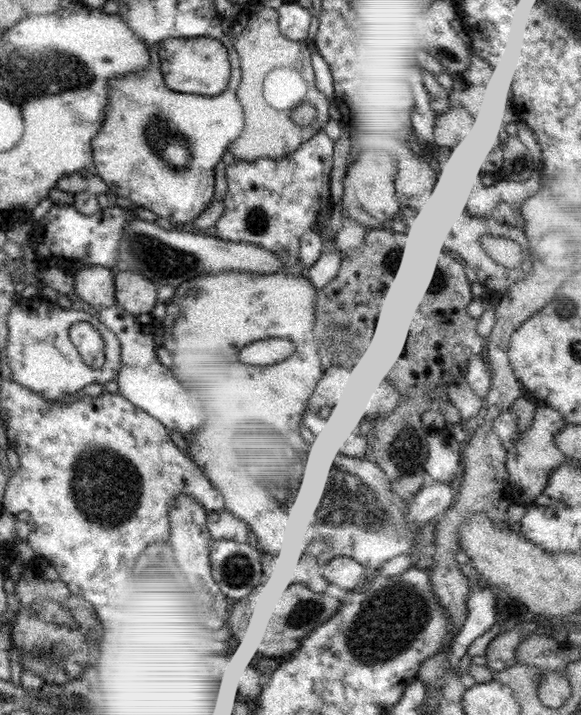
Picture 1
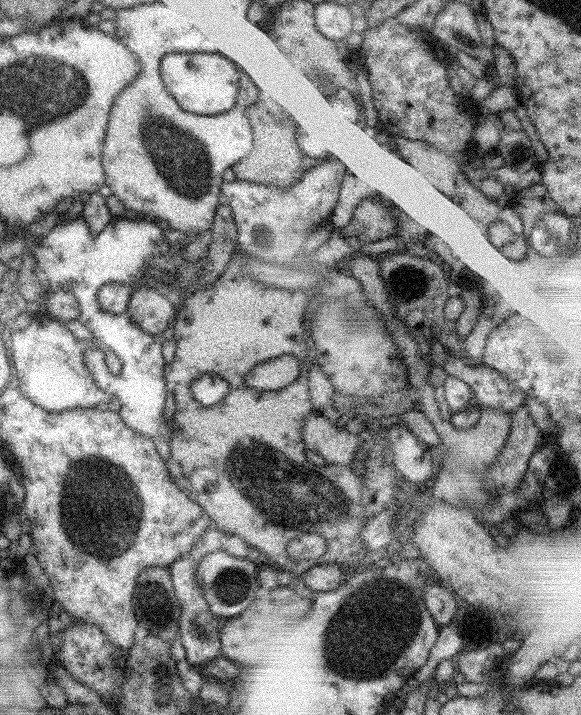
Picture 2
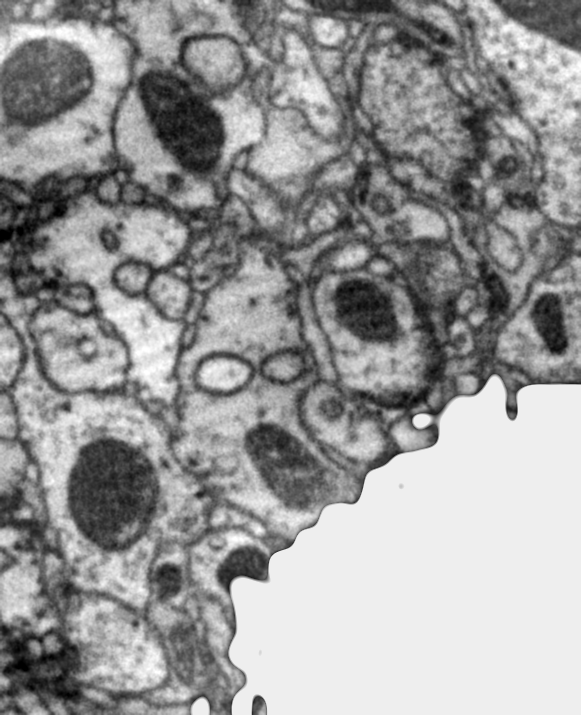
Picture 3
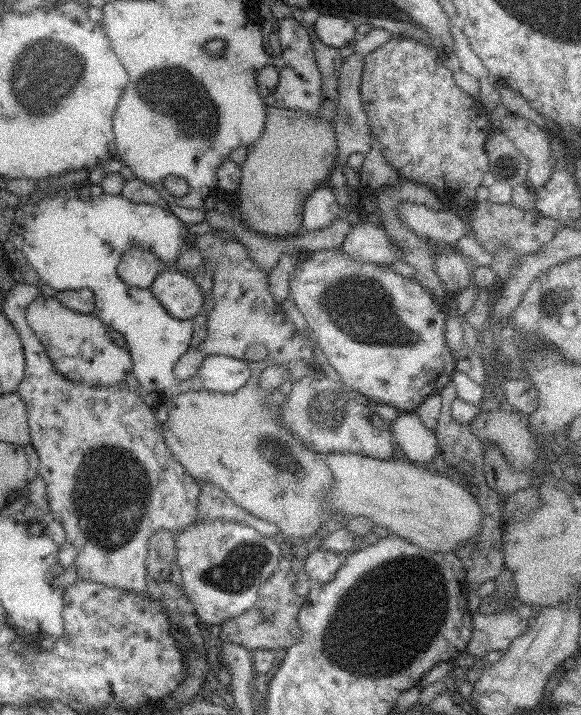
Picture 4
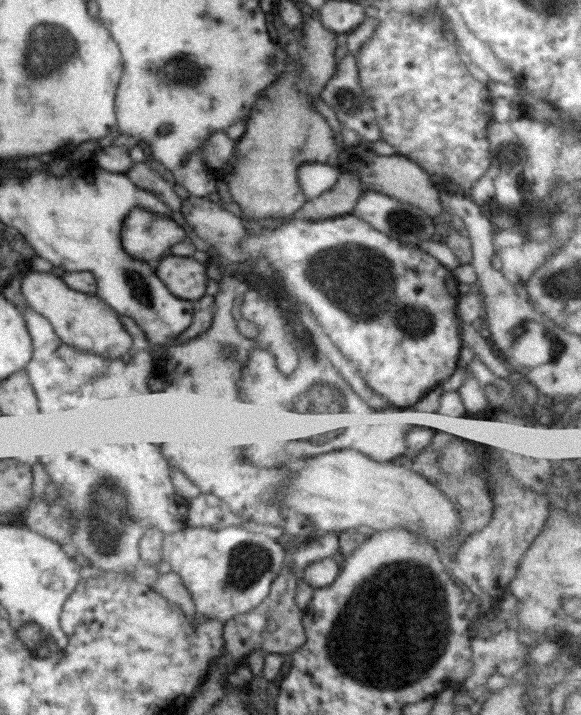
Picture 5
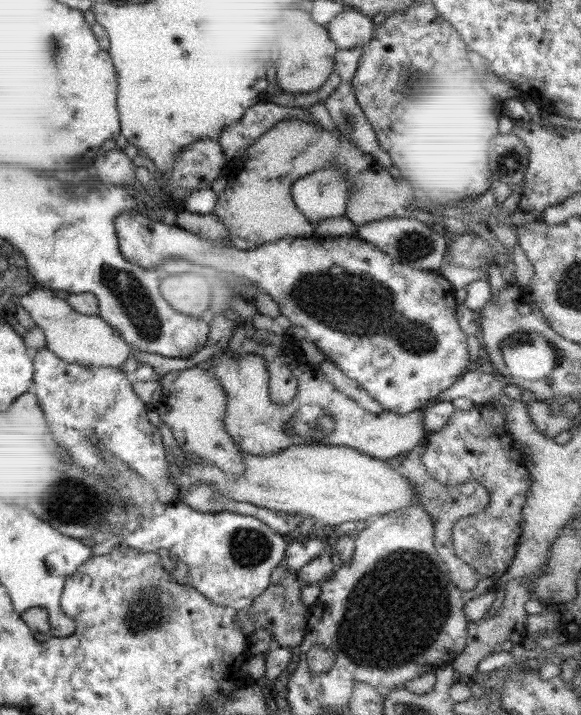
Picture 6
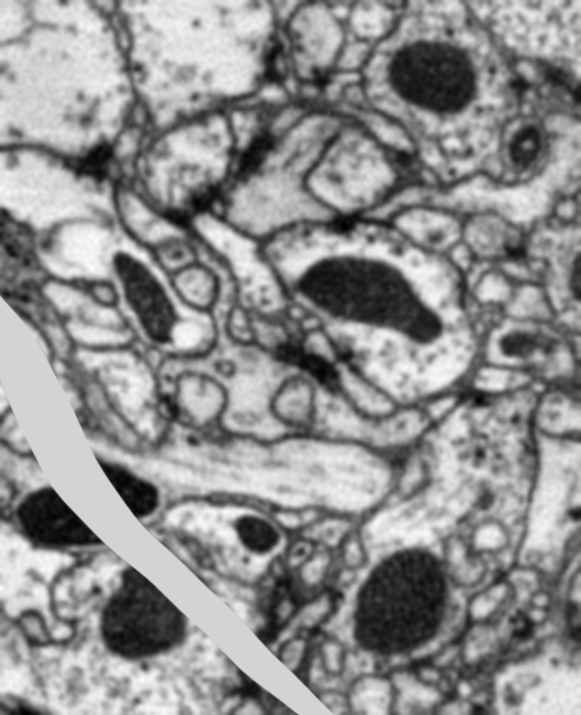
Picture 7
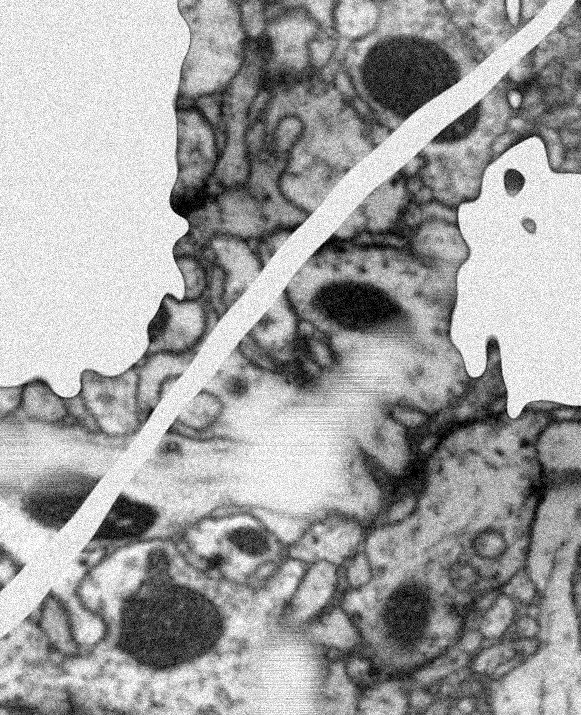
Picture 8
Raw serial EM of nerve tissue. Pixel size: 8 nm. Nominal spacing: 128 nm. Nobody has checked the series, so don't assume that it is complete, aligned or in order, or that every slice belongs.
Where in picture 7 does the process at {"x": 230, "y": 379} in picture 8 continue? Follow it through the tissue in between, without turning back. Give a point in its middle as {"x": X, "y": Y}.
{"x": 250, "y": 391}

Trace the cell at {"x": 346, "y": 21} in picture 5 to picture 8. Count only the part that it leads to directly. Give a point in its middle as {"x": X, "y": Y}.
{"x": 354, "y": 17}

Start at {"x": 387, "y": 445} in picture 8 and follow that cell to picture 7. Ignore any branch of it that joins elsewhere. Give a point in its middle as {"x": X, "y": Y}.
{"x": 373, "y": 404}

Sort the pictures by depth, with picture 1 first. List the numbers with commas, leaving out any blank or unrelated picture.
1, 2, 3, 4, 5, 6, 7, 8

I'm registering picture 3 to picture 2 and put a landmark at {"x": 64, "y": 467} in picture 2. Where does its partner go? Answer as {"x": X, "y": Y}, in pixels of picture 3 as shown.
{"x": 77, "y": 454}

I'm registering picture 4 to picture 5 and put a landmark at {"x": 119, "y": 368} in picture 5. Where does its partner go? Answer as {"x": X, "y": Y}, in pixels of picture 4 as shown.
{"x": 118, "y": 390}

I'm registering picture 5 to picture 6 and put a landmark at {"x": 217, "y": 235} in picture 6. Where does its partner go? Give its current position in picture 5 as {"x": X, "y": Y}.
{"x": 217, "y": 218}

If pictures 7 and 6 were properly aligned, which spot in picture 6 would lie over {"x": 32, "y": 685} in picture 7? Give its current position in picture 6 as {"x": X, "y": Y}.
{"x": 40, "y": 679}

